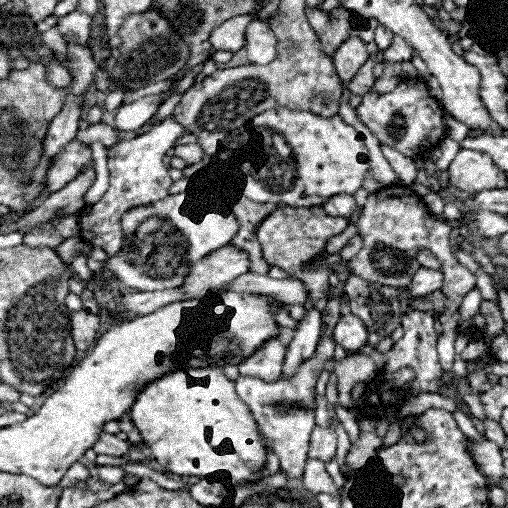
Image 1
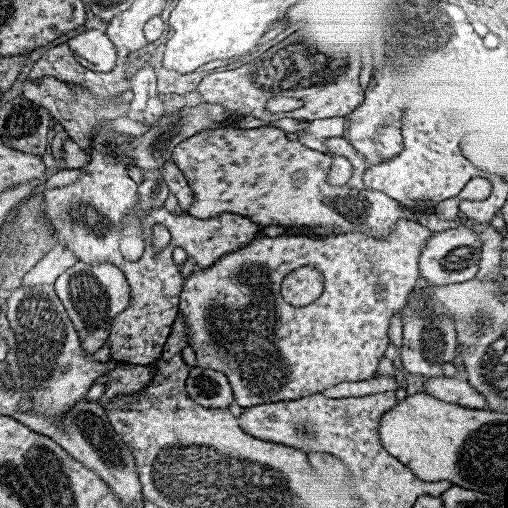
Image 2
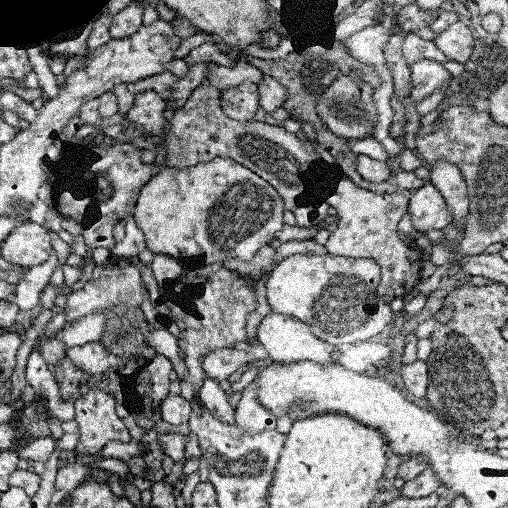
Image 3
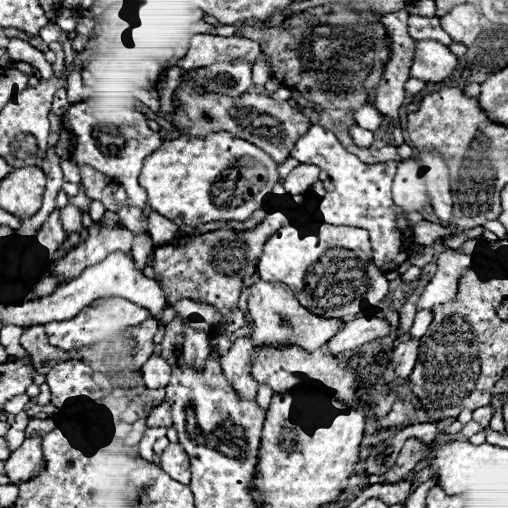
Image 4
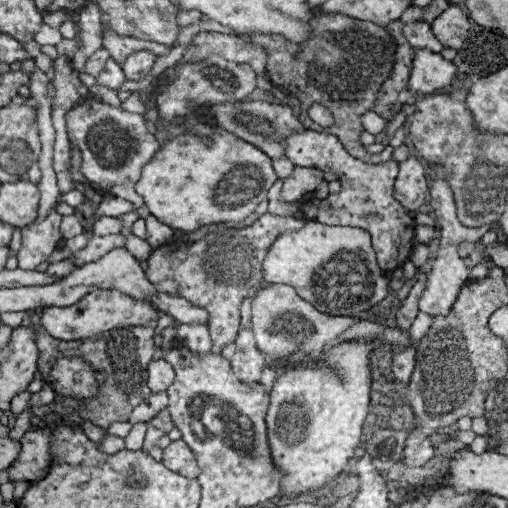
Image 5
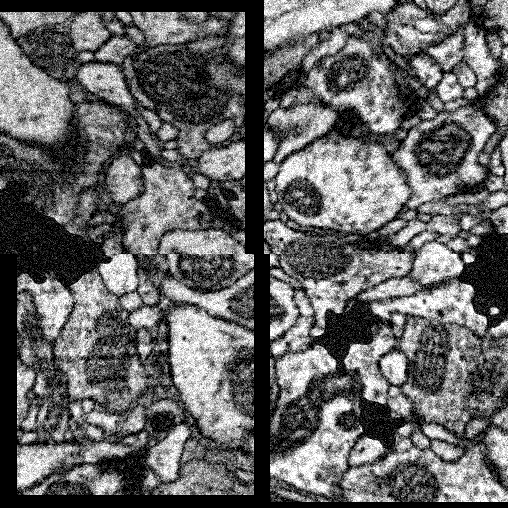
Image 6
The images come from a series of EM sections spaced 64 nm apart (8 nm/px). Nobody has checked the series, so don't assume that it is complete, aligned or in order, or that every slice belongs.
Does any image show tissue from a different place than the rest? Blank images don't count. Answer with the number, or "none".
2

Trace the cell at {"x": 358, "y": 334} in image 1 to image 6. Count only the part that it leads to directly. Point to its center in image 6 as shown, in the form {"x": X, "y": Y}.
{"x": 392, "y": 367}

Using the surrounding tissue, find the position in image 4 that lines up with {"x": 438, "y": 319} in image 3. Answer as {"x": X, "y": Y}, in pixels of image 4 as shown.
{"x": 434, "y": 294}

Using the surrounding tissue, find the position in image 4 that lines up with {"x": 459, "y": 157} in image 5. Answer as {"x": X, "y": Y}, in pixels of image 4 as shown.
{"x": 457, "y": 158}

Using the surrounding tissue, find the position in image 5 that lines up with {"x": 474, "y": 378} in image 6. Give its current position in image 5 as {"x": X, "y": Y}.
{"x": 83, "y": 376}

